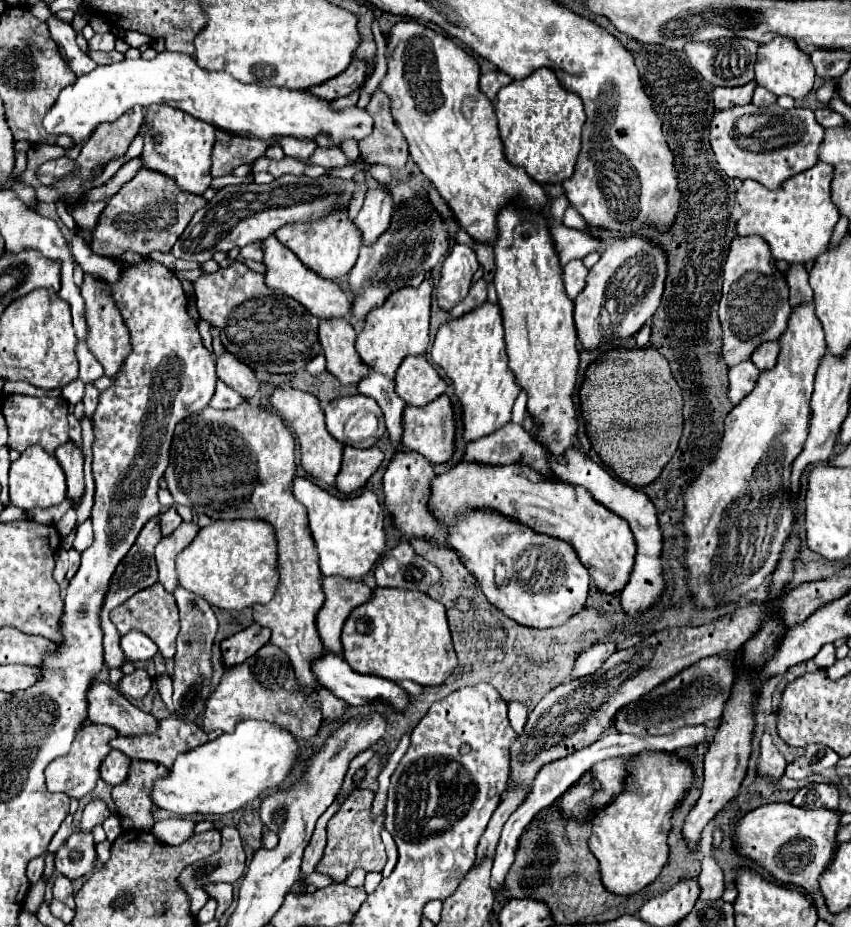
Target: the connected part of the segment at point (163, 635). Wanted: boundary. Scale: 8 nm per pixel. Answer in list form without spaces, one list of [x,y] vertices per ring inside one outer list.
[[[159,583],[145,587],[143,591],[137,591],[123,605],[115,607],[111,611],[111,621],[115,623],[119,635],[125,635],[125,633],[137,629],[137,631],[141,631],[141,633],[145,633],[147,637],[153,639],[153,643],[159,647],[159,651],[165,659],[175,655],[175,639],[177,639],[177,633],[179,633],[179,611],[177,611],[175,599]]]

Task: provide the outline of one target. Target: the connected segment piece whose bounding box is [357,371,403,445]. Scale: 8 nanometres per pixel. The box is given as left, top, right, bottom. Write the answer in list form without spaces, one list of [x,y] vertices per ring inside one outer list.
[[[371,371],[371,375],[367,375],[357,385],[357,389],[359,389],[361,395],[369,395],[379,403],[379,407],[385,413],[385,423],[387,423],[391,443],[401,445],[401,437],[403,437],[403,399],[399,399],[399,395],[395,393],[393,379],[389,379],[383,373]]]

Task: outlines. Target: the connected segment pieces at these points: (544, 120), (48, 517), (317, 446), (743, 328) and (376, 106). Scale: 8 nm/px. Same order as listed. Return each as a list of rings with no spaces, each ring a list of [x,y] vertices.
[[[541,67],[521,81],[499,89],[497,99],[499,131],[509,163],[523,167],[537,183],[561,183],[573,175],[579,151],[581,129],[585,125],[583,101],[577,93],[567,91],[553,69]]]
[[[65,499],[63,503],[55,505],[55,507],[49,507],[49,509],[31,509],[29,519],[33,519],[35,523],[41,523],[41,525],[57,525],[57,521],[71,507],[73,507],[73,503],[69,503],[69,499]]]
[[[277,387],[271,397],[269,405],[281,415],[281,419],[287,423],[287,427],[293,431],[293,435],[299,439],[299,453],[301,453],[301,467],[305,469],[307,475],[313,475],[321,479],[323,483],[333,485],[335,475],[339,473],[341,467],[341,455],[343,455],[343,445],[335,441],[323,421],[323,409],[319,405],[319,399],[311,393],[293,389],[293,387]]]
[[[735,237],[725,261],[723,297],[719,303],[725,363],[733,367],[745,359],[751,359],[753,351],[761,343],[779,341],[787,329],[791,311],[785,275],[775,267],[775,259],[767,241],[759,237]]]
[[[381,89],[373,93],[367,105],[367,113],[373,117],[375,125],[373,133],[359,143],[361,159],[369,163],[387,165],[389,169],[403,169],[409,159],[407,141],[395,127],[393,117],[389,113],[389,99]]]

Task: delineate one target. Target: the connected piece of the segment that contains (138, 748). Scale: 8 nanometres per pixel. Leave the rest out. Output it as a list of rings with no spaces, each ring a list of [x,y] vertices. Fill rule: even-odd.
[[[163,719],[159,721],[159,731],[155,735],[143,735],[143,737],[117,737],[111,741],[113,749],[123,751],[131,759],[143,759],[161,763],[167,769],[175,763],[177,755],[191,751],[207,741],[211,741],[215,735],[207,735],[197,727],[195,723],[185,723],[183,719]]]

